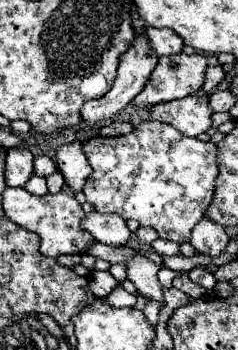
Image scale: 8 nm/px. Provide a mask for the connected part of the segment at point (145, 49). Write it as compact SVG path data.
M142 29L140 35L134 37L130 49L120 57L118 77L116 77L112 89L110 89L104 97L94 99L94 101L88 101L88 105L84 105L84 109L82 109L82 121L84 121L86 125L94 125L94 123L98 123L98 121L114 119L118 113L122 113L124 107L144 89L144 85L146 85L146 81L148 81L152 69L156 67L156 63L158 63L158 55L152 51L152 47L150 47L150 43L148 43L148 37L146 37L146 33L144 33L144 29Z

